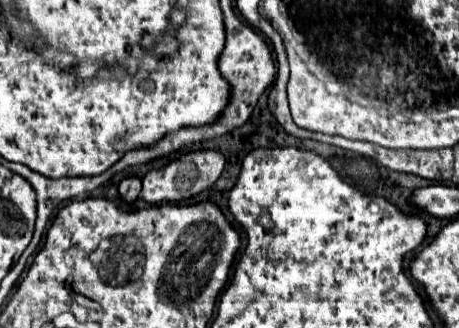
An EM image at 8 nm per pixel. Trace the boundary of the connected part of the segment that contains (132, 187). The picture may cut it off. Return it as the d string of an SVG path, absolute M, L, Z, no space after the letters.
M128 177L128 179L122 179L120 185L118 185L118 191L120 191L120 197L126 199L128 203L132 203L140 191L142 191L142 181L140 177Z

